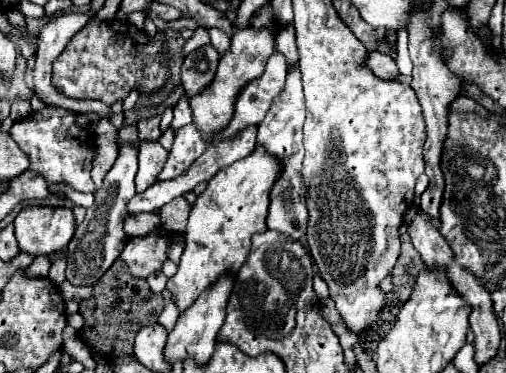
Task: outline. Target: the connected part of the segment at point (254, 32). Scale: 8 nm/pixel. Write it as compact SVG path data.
M246 27L246 29L236 31L232 35L232 45L230 45L228 53L220 57L218 71L216 71L216 77L212 81L210 91L202 91L200 95L194 95L190 99L194 123L206 137L214 135L216 131L224 129L230 123L230 117L234 113L234 99L236 99L238 91L248 81L252 81L252 79L256 79L264 73L266 59L276 53L276 41L274 41L276 33L278 31L262 31L262 29L256 29L256 27Z

